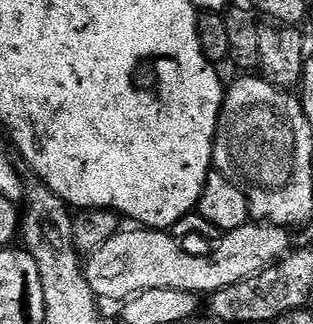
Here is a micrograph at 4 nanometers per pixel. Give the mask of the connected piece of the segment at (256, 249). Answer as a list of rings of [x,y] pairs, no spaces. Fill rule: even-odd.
[[[250,222],[224,233],[206,256],[184,252],[182,245],[165,230],[122,230],[92,253],[84,265],[85,277],[93,295],[105,300],[124,302],[147,290],[187,290],[212,294],[235,282],[258,276],[264,268],[276,264],[290,251],[290,229],[275,224]],[[214,251],[214,252],[213,252]],[[105,299],[105,300],[104,300]]]

